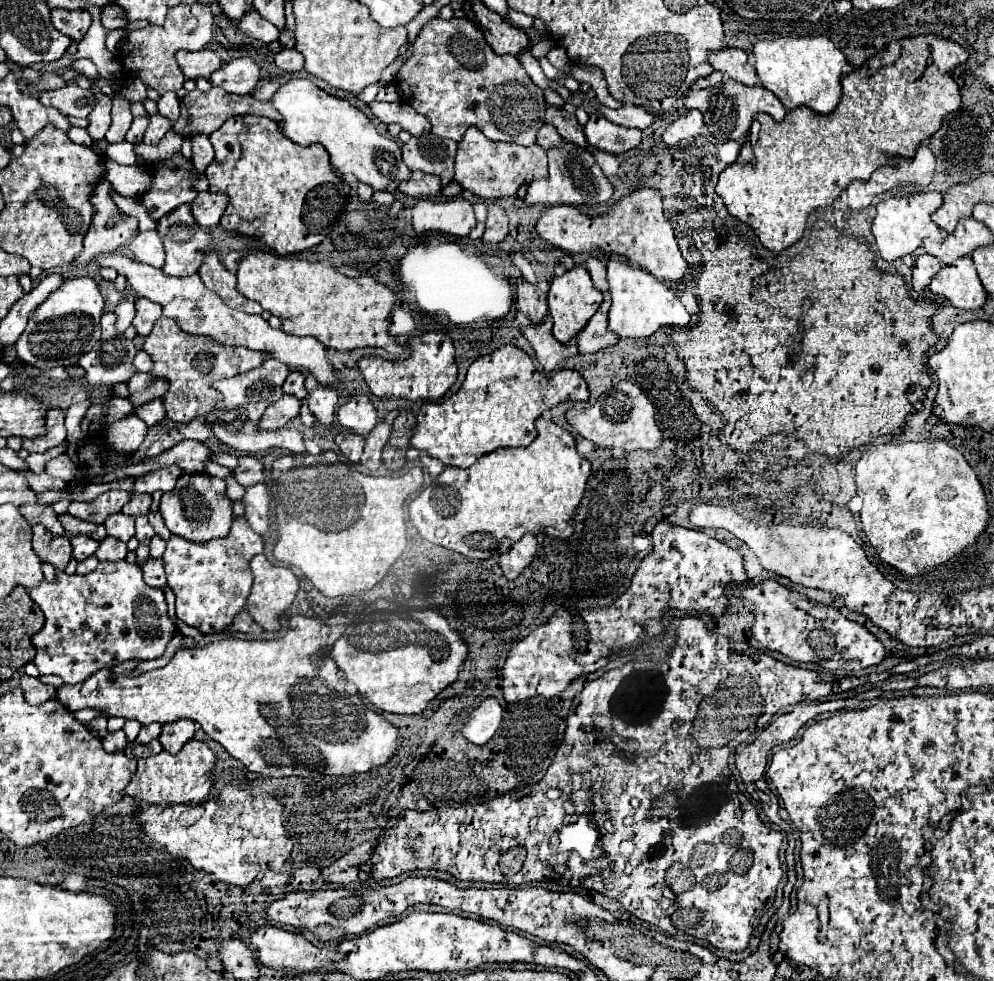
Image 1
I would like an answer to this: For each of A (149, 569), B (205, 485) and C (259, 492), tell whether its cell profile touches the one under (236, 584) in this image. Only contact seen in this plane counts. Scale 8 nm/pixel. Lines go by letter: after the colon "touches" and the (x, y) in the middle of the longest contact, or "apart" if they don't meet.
A: touches (164, 572)
B: touches (210, 540)
C: touches (251, 527)

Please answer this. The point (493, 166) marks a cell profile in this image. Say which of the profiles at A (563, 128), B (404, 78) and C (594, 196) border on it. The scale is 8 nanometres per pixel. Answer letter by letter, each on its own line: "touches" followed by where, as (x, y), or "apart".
A: apart
B: touches (494, 140)
C: touches (548, 170)

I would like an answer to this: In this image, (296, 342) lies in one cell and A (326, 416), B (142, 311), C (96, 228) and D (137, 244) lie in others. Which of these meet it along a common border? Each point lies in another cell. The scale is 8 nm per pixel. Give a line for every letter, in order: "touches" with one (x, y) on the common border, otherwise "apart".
A: touches (330, 389)
B: touches (153, 302)
C: touches (102, 252)
D: touches (146, 263)

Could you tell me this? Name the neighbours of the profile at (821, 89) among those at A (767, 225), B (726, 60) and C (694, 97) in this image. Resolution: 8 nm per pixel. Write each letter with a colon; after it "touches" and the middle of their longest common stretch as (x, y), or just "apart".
A: touches (818, 112)
B: touches (756, 74)
C: touches (774, 95)

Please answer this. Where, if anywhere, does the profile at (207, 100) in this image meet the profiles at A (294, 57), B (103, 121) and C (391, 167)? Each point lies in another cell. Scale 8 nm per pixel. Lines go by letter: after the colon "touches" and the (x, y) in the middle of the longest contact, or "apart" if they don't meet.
A: apart
B: apart
C: touches (277, 110)

